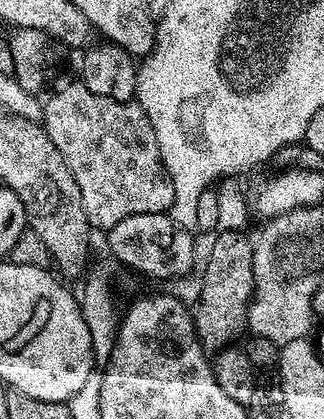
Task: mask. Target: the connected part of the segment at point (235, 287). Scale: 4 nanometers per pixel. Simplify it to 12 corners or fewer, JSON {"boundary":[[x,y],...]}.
{"boundary":[[221,230],[202,264],[196,336],[208,353],[248,331],[254,243]]}

